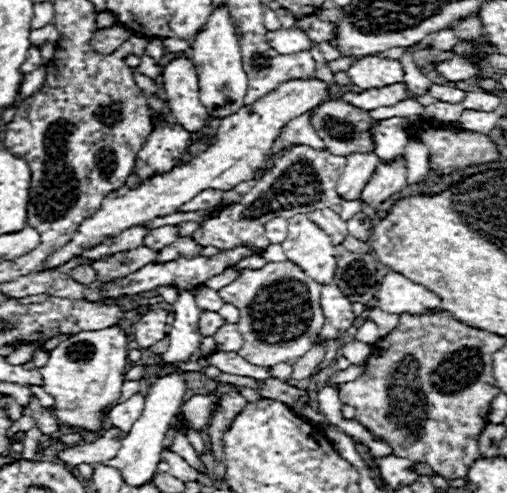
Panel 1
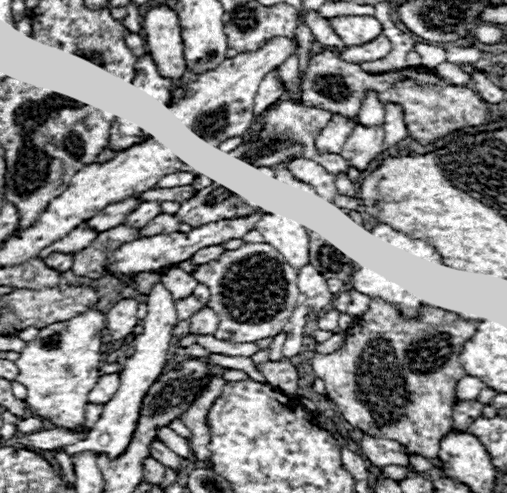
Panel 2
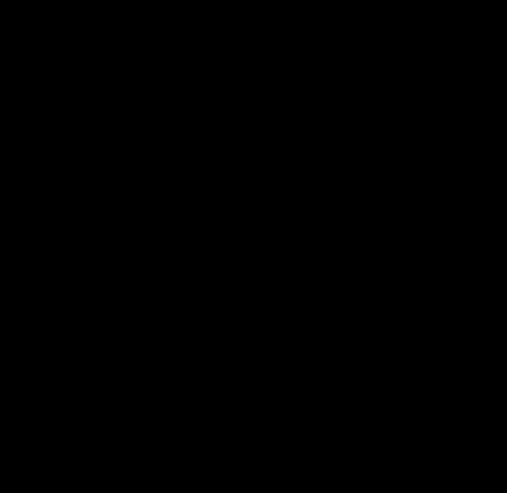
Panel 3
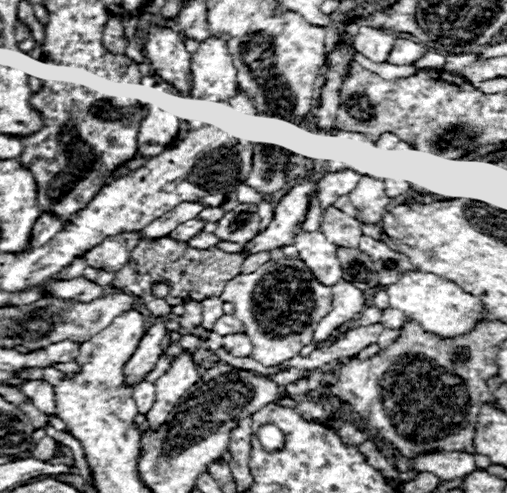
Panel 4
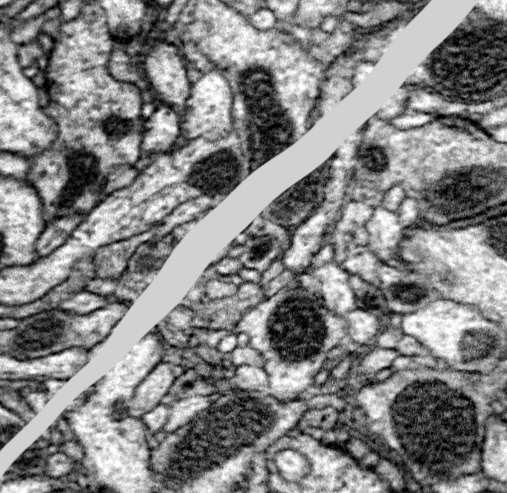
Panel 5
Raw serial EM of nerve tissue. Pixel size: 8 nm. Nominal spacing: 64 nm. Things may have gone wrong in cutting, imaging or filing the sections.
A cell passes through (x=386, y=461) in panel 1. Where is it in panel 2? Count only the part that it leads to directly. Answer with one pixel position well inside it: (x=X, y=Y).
(x=380, y=452)

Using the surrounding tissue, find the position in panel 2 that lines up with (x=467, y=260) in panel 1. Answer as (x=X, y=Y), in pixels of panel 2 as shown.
(x=450, y=211)

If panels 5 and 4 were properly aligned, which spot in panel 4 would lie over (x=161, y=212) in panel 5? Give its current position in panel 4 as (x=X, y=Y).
(x=163, y=209)

